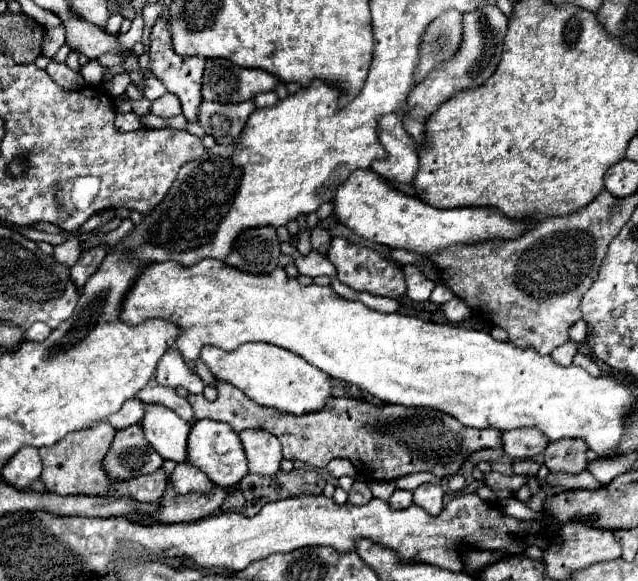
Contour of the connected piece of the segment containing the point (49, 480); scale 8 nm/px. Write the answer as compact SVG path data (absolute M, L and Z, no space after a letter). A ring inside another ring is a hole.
M101 422L95 428L73 432L73 436L65 436L61 444L53 444L53 448L39 448L41 460L43 460L43 474L41 480L49 492L69 496L69 494L89 494L89 496L111 496L111 498L135 498L139 502L157 502L167 486L167 476L163 470L145 474L145 476L135 476L129 480L119 480L111 478L105 468L103 468L103 458L105 452L111 448L115 430Z

